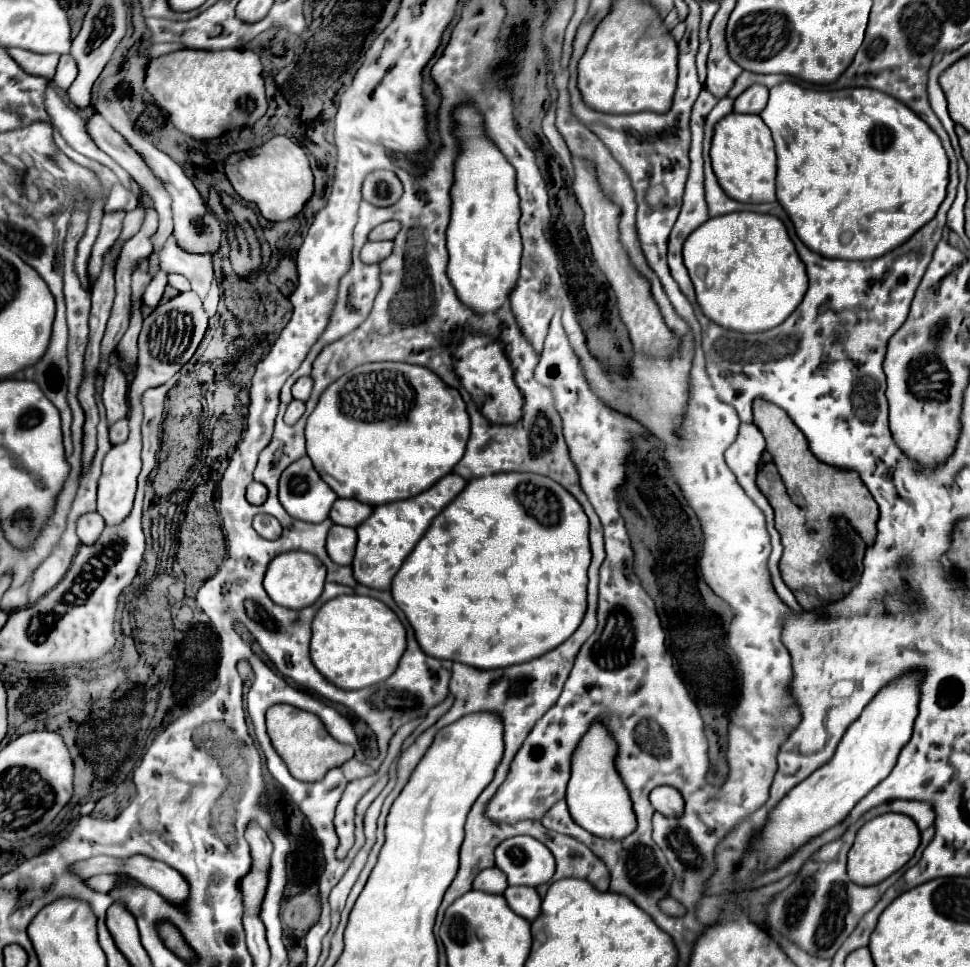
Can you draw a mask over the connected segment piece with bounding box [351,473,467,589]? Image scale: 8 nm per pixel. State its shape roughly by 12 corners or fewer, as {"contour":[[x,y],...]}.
{"contour":[[457,473],[411,499],[373,507],[357,527],[353,577],[389,589],[435,515]]}

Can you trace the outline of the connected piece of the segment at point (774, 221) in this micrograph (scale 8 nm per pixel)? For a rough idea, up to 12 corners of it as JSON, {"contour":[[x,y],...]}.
{"contour":[[707,219],[683,243],[703,313],[781,325],[807,273],[781,219]]}

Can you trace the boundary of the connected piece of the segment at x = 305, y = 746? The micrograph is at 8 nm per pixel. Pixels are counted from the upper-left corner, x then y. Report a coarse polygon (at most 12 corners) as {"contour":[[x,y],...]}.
{"contour":[[293,705],[265,713],[273,749],[299,781],[353,757],[319,717]]}

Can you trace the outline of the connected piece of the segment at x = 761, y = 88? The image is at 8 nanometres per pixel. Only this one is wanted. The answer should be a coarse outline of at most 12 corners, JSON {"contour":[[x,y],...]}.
{"contour":[[751,85],[735,99],[735,113],[761,113],[765,85]]}

